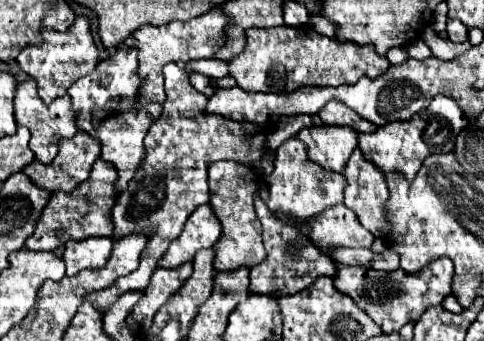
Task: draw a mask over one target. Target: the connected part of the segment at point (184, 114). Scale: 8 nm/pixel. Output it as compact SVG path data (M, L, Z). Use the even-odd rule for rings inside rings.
M170 62L164 66L162 74L166 90L166 100L162 102L162 116L154 120L144 138L146 156L138 166L134 178L130 180L130 188L126 188L126 192L120 192L118 200L110 208L114 224L110 240L120 240L122 236L138 232L148 238L148 244L142 252L140 266L130 276L118 278L112 288L106 288L102 292L90 292L86 296L86 300L102 314L106 314L116 302L116 298L124 292L144 290L148 286L154 268L158 268L158 256L162 256L170 240L174 240L182 232L184 222L194 212L194 208L206 204L206 168L218 160L252 164L262 158L266 148L266 128L258 128L258 124L238 124L222 116L202 114L202 108L206 106L208 98L200 92L194 92L184 68Z

